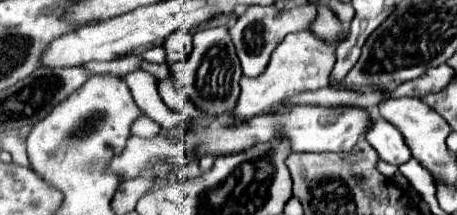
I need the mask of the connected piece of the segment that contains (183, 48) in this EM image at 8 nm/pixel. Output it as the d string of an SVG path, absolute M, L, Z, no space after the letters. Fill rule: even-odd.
M179 29L177 33L171 33L165 39L163 49L167 53L167 63L169 65L173 65L177 61L183 61L191 53L191 33L185 33L185 29Z

